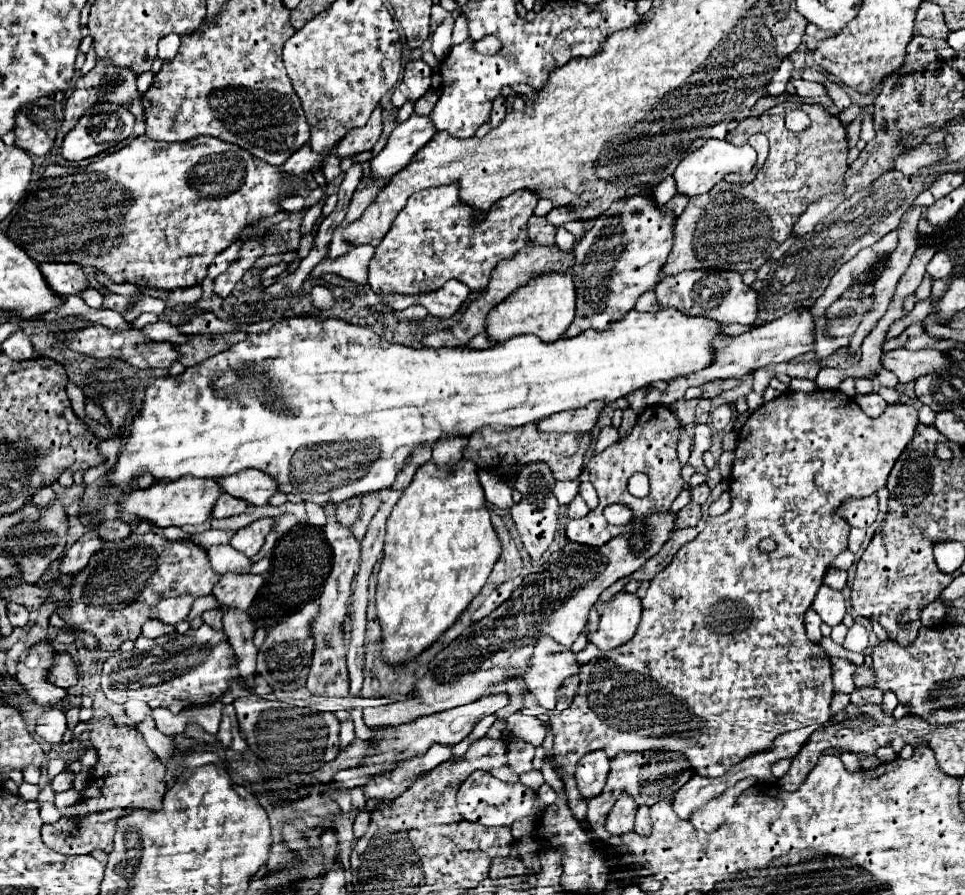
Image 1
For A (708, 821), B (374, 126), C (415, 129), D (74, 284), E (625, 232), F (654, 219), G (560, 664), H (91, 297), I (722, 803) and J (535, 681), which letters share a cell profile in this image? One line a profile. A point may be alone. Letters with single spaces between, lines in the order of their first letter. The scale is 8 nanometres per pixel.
A I
B
C
D
E F
G J
H

